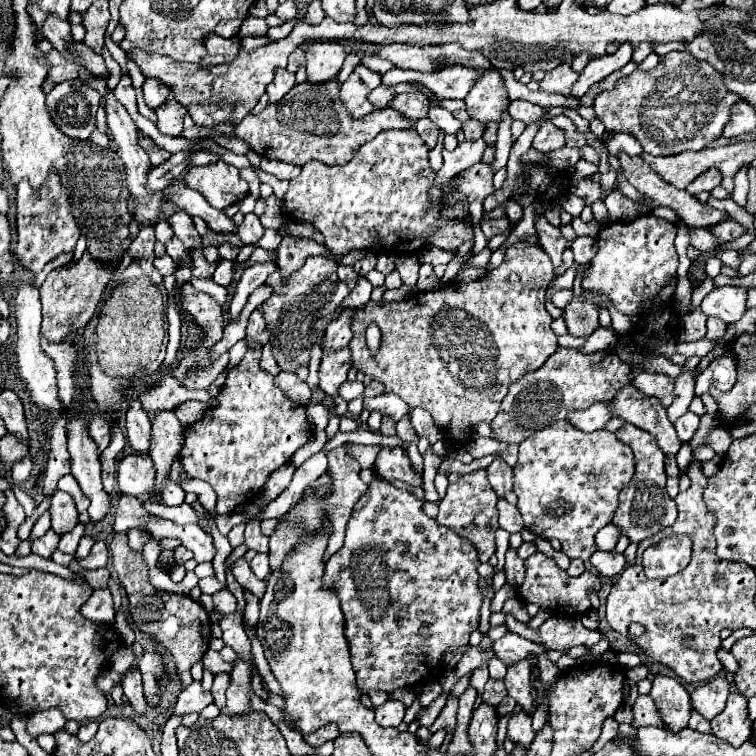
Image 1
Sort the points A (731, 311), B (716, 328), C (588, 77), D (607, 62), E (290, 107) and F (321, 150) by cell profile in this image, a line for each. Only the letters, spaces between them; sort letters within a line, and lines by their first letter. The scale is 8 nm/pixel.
A
B
C D
E F

